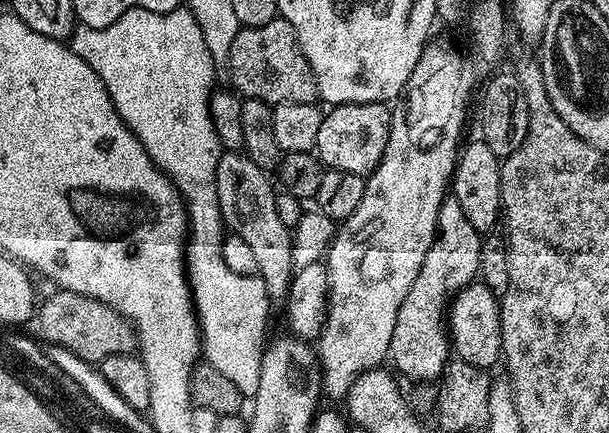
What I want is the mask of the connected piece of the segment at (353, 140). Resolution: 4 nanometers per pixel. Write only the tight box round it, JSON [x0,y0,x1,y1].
[314,103,393,177]

